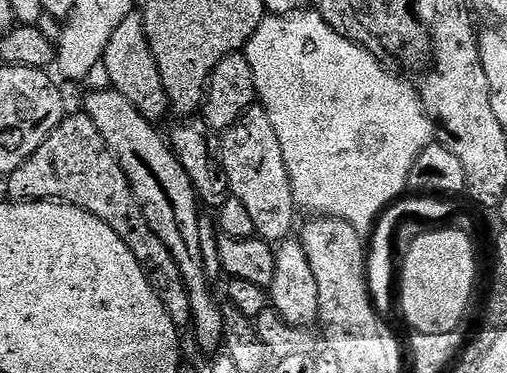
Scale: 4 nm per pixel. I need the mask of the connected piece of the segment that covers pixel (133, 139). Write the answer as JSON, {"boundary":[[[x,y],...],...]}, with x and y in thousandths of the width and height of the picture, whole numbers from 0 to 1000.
{"boundary":[[[215,239],[183,244],[168,257],[164,306],[174,308],[178,324],[193,335],[193,357],[209,367],[225,421],[241,442],[280,550],[280,571],[288,571],[288,592],[296,592],[296,614],[304,614],[304,625],[320,635],[320,657],[327,657],[343,700],[351,700],[351,721],[375,786],[379,877],[385,909],[394,917],[396,941],[432,944],[442,917],[442,836],[436,815],[426,815],[426,802],[418,794],[420,772],[402,737],[398,657],[391,657],[396,568],[387,566],[387,509],[379,504],[375,475],[367,475],[367,453],[359,453],[359,442],[347,429],[325,365],[321,373],[300,343],[306,340],[302,322],[272,303],[272,292],[264,292],[264,282],[256,282],[256,271],[241,260],[241,249]]]}

